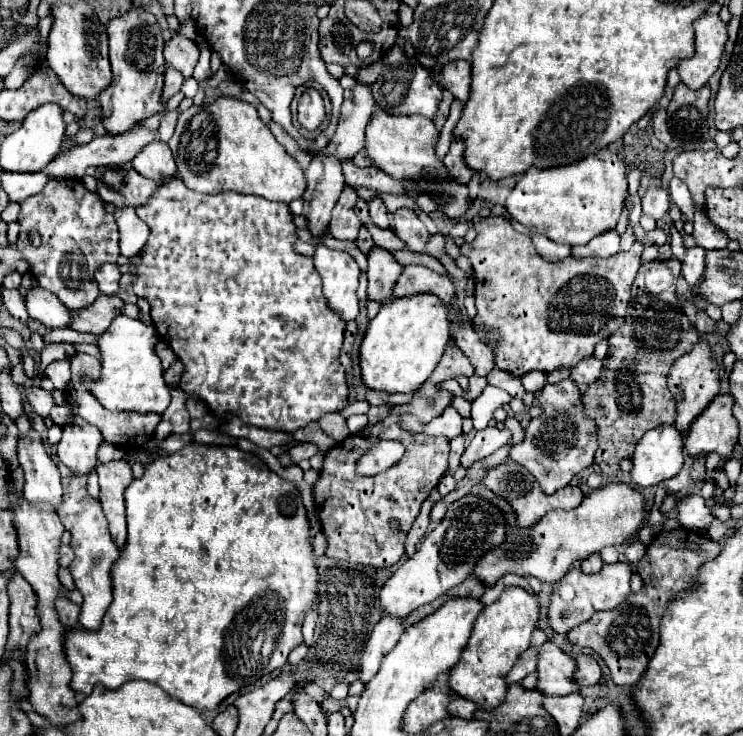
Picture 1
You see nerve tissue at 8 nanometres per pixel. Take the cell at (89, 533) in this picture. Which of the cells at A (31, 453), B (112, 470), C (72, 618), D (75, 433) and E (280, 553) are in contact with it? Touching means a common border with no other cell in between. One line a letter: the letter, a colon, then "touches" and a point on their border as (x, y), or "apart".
A: touches (62, 494)
B: touches (108, 526)
C: touches (79, 615)
D: touches (79, 476)
E: touches (111, 599)

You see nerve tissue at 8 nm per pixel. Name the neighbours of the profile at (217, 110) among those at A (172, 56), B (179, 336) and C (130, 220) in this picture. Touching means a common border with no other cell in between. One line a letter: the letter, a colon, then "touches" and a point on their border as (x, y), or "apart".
A: apart
B: touches (231, 190)
C: apart

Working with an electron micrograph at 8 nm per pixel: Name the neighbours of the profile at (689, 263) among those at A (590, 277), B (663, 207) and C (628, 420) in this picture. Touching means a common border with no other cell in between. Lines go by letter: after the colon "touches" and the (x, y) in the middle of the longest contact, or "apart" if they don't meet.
A: apart
B: apart
C: touches (679, 267)

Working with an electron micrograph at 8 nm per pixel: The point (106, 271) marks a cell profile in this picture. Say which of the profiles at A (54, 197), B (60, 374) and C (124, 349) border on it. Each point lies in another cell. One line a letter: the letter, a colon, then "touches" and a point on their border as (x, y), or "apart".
A: touches (96, 272)
B: apart
C: apart

